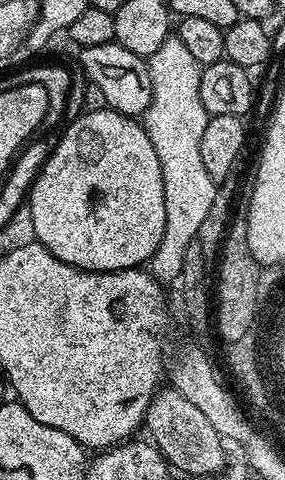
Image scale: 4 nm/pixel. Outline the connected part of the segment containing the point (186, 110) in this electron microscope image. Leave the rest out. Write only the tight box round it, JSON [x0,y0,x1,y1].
[143,35,217,283]

